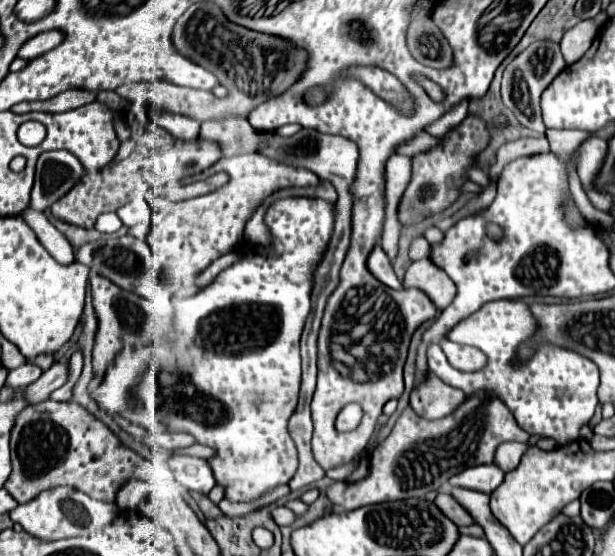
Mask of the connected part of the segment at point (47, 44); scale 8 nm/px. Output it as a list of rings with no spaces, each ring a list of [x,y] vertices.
[[[49,30],[49,32],[41,32],[37,36],[33,36],[31,40],[27,40],[19,52],[17,52],[17,57],[25,60],[33,60],[37,54],[45,54],[45,50],[49,48],[55,48],[55,44],[63,38],[61,32],[57,30]]]

